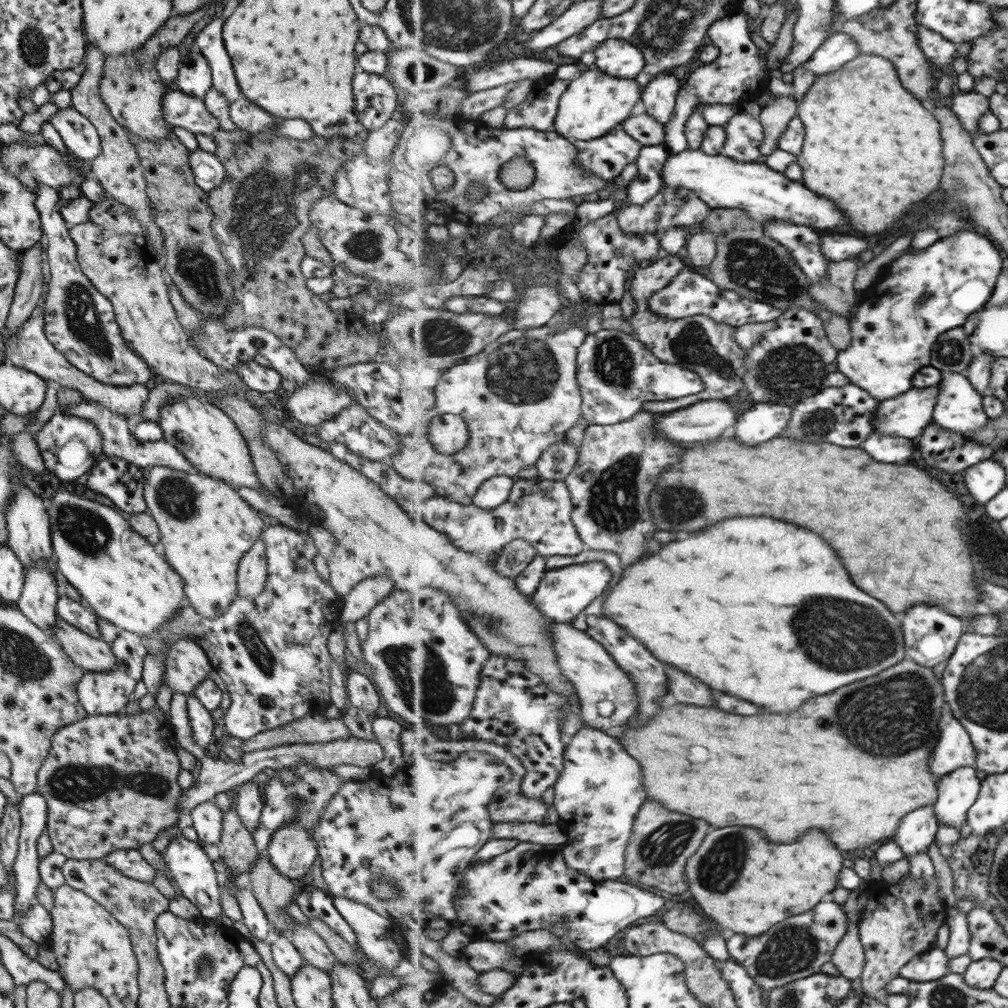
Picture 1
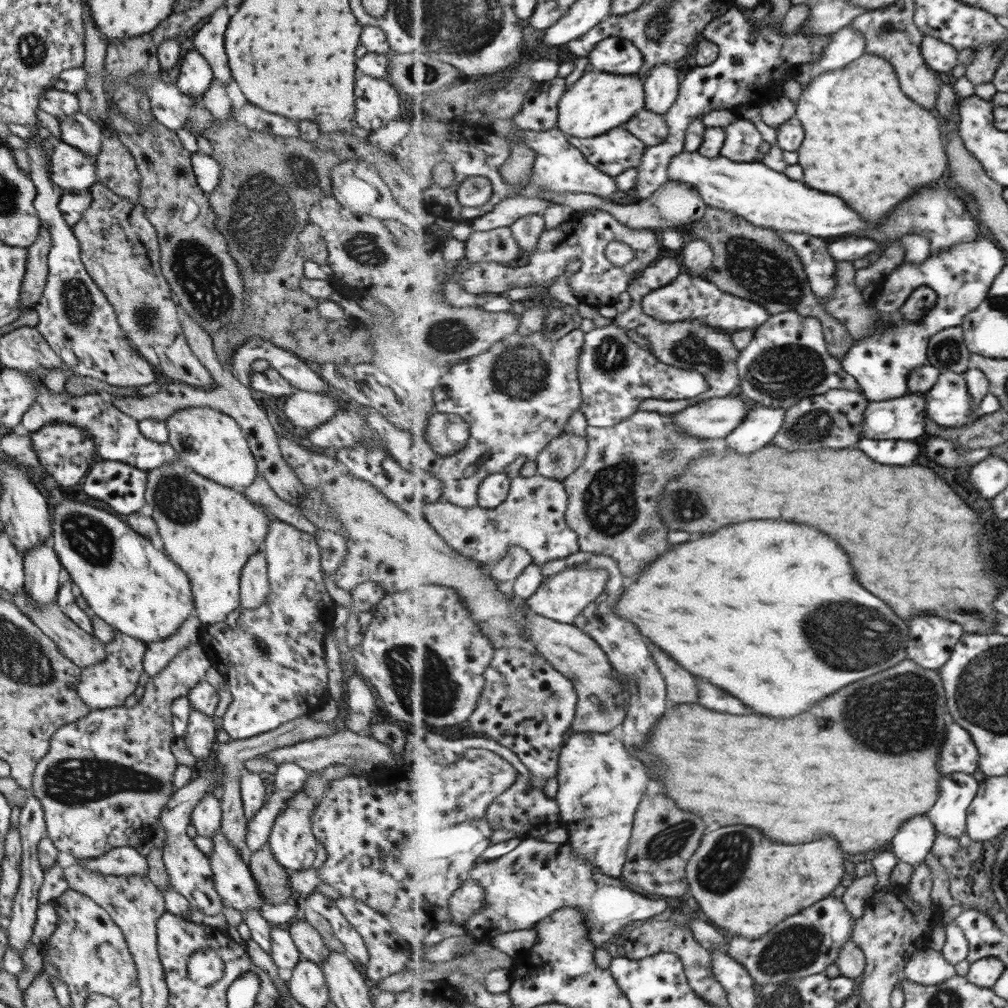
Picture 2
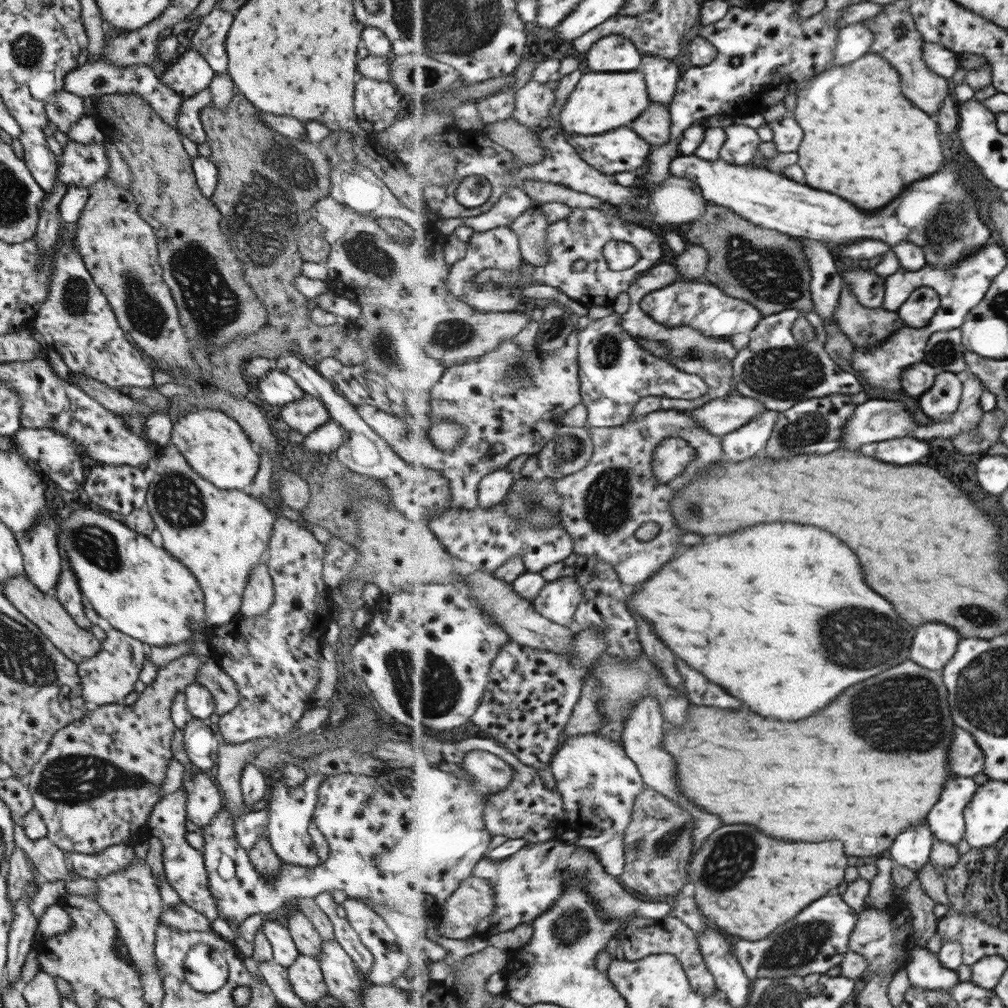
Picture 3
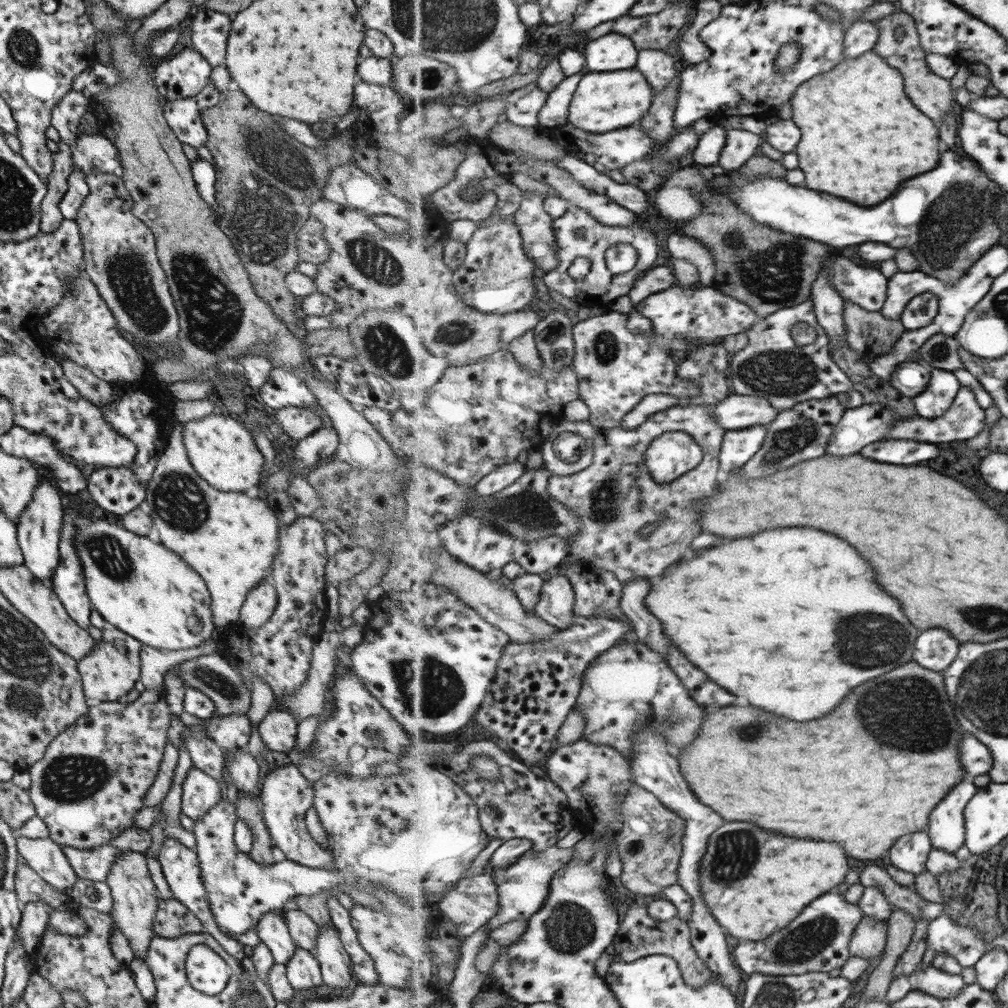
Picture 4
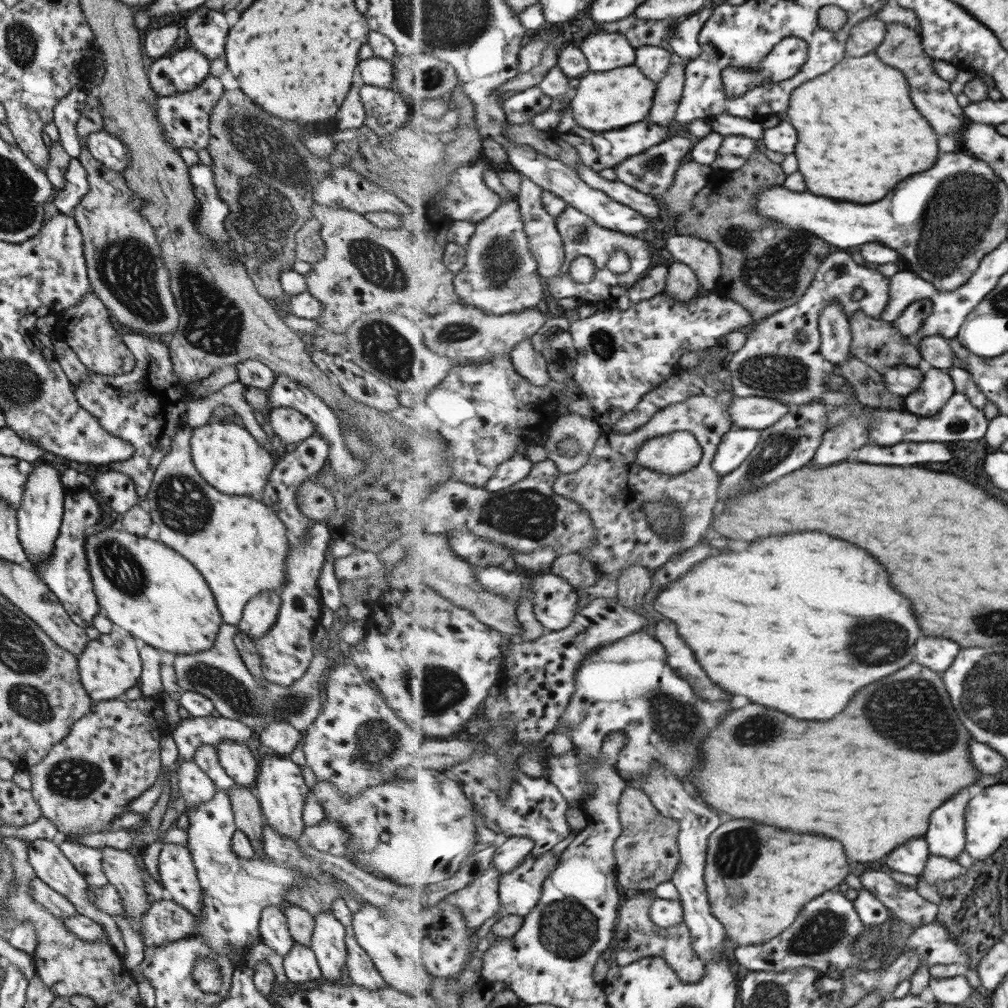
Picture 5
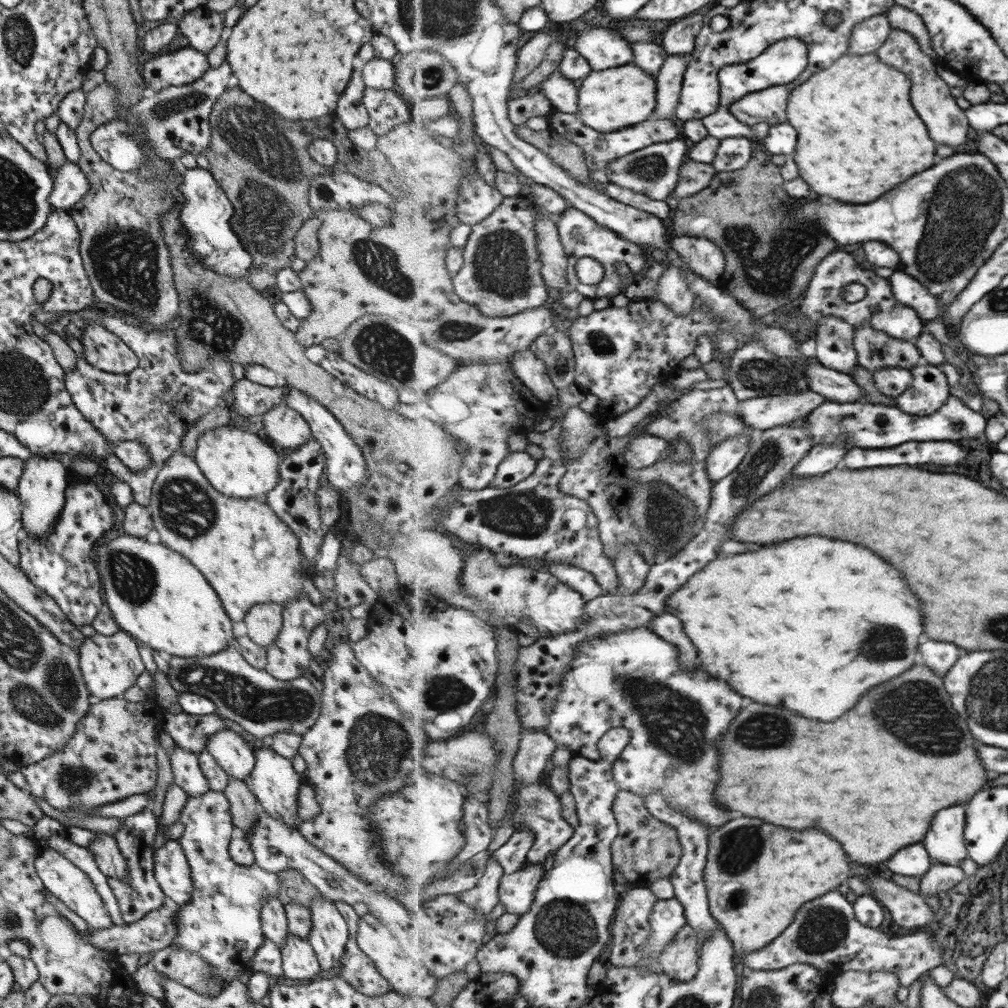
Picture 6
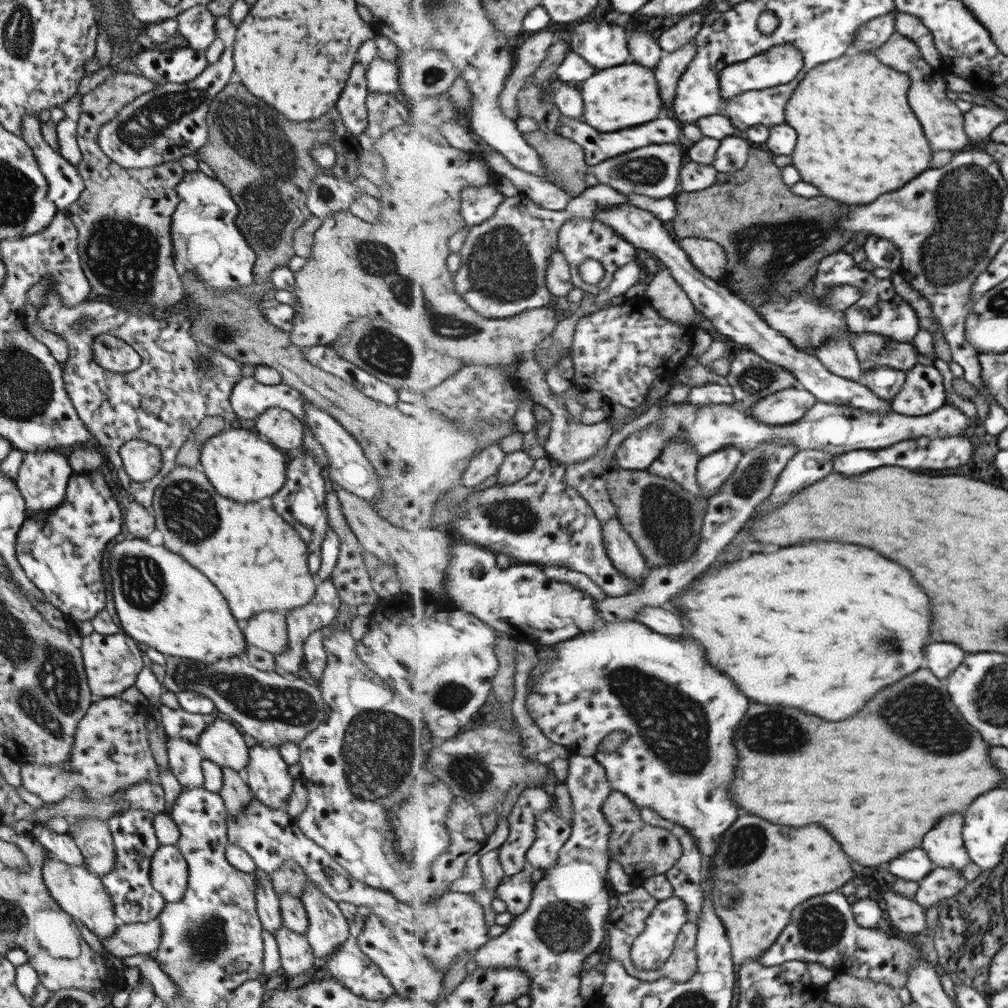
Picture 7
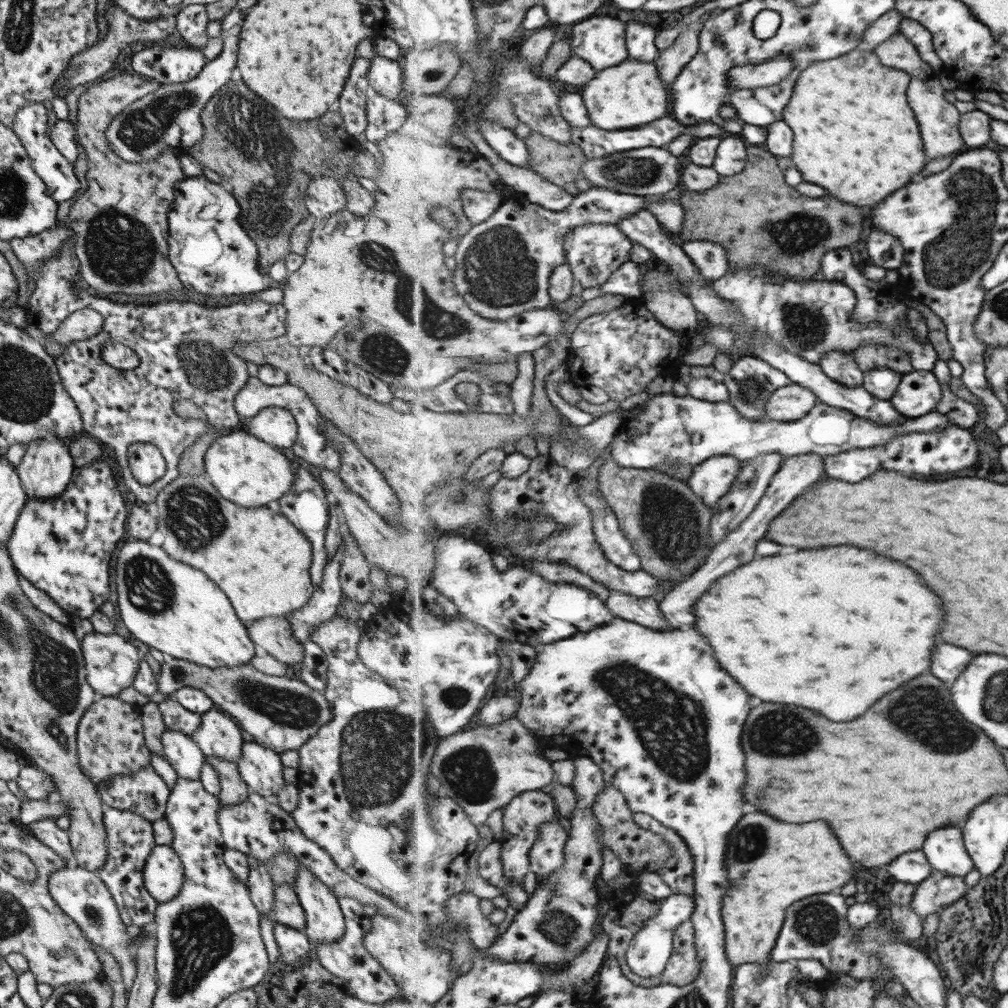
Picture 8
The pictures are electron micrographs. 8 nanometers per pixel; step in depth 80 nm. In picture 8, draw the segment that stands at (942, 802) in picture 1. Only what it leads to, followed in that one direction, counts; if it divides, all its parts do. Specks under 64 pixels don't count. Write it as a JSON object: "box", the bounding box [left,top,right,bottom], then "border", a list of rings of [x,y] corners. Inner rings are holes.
{"box":[925,828,975,877],"border":[[[941,828],[939,832],[929,834],[925,854],[935,870],[949,876],[964,877],[975,868],[961,828]]]}

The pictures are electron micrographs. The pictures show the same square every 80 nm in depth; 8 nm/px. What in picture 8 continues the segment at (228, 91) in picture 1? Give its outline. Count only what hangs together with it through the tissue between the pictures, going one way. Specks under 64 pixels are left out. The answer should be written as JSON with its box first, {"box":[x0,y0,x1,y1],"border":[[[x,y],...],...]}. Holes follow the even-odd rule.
{"box":[175,4,209,49],"border":[[[188,4],[180,7],[176,18],[175,30],[191,49],[200,49],[207,44],[205,25],[209,21],[205,5]]]}

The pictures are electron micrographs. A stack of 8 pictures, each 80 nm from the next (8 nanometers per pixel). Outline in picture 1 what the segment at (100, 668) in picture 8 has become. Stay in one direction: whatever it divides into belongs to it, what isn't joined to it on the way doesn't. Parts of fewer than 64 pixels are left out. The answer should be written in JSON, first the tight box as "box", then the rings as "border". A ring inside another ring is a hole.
{"box":[76,629,147,715],"border":[[[118,629],[115,639],[109,645],[113,657],[115,657],[115,668],[109,672],[84,671],[76,684],[77,698],[88,715],[123,712],[127,696],[133,692],[135,683],[142,678],[142,664],[147,652],[140,636],[133,632]]]}

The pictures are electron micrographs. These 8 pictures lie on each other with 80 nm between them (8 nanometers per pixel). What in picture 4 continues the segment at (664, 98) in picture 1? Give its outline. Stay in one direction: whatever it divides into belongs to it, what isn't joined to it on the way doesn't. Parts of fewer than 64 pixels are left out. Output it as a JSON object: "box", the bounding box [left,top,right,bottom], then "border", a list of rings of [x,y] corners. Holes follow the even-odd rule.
{"box":[636,49,677,93],"border":[[[658,49],[640,50],[640,61],[636,69],[649,78],[651,86],[655,86],[655,93],[663,92],[677,78],[675,60],[667,52]]]}

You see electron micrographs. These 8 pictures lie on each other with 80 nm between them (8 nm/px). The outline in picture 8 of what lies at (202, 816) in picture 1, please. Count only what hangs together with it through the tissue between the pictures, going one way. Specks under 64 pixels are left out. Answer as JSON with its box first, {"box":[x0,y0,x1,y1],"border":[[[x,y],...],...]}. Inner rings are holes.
{"box":[160,729,204,780],"border":[[[165,729],[160,736],[162,754],[179,778],[198,780],[204,754],[186,734]]]}

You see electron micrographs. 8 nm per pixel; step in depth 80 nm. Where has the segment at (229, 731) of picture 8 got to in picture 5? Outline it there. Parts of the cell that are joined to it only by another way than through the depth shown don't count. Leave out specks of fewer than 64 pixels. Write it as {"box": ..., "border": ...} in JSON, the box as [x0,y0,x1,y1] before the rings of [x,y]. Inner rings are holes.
{"box":[213,740,257,788],"border":[[[222,740],[213,745],[217,760],[225,774],[235,785],[252,788],[257,772],[257,762],[249,749],[237,741]]]}

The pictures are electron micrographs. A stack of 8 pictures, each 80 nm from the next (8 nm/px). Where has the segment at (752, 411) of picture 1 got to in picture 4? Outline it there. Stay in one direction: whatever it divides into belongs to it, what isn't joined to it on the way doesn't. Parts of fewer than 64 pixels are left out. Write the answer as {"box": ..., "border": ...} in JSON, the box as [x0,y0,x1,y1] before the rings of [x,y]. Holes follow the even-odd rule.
{"box":[720,425,769,473],"border":[[[769,425],[751,426],[748,429],[730,430],[724,436],[720,452],[720,468],[730,473],[751,461],[769,436]]]}

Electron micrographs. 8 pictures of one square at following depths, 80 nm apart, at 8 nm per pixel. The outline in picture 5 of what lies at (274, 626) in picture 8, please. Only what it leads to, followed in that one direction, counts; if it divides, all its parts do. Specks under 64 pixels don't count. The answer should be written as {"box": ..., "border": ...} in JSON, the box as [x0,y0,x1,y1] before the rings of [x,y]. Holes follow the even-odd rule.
{"box":[237,591,280,639],"border":[[[273,591],[249,599],[237,624],[240,632],[251,639],[259,638],[274,625],[279,607],[280,598]]]}

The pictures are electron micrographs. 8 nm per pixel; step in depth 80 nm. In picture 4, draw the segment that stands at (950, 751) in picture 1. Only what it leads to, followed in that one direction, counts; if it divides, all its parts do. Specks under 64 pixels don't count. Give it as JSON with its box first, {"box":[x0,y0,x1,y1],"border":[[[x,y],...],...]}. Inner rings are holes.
{"box":[961,734,995,779],"border":[[[967,734],[961,742],[961,762],[968,779],[981,774],[990,774],[994,769],[995,757],[991,749],[976,736]]]}

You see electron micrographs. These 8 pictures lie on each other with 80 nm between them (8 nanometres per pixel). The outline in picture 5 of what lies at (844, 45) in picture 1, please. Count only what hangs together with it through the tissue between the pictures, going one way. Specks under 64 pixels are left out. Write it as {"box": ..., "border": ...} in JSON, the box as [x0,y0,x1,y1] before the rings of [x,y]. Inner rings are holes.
{"box":[846,17,887,57],"border":[[[873,17],[858,22],[852,28],[847,42],[846,53],[850,57],[863,57],[874,53],[887,35],[887,23]]]}

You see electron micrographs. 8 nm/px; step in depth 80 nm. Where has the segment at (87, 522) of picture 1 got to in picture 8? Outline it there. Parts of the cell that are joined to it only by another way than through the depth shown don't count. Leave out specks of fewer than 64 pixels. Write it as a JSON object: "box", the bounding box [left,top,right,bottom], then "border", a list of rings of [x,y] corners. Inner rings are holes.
{"box":[115,540,255,669],"border":[[[124,540],[119,546],[115,562],[115,588],[117,610],[131,640],[139,640],[160,653],[209,669],[247,665],[255,655],[255,645],[248,637],[245,626],[235,616],[223,592],[201,574],[183,562],[169,558],[161,548],[150,546],[146,541]]]}

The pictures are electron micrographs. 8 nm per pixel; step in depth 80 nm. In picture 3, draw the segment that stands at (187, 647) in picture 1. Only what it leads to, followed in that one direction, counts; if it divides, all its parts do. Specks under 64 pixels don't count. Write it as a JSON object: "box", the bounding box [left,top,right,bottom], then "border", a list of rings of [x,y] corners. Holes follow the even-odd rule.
{"box":[24,652,208,854],"border":[[[189,652],[185,656],[178,657],[171,660],[168,664],[157,670],[157,676],[150,684],[145,685],[142,692],[138,693],[138,697],[132,705],[123,705],[121,702],[109,703],[106,705],[96,706],[94,708],[87,708],[87,712],[78,718],[76,721],[69,723],[67,726],[61,727],[57,732],[48,740],[45,752],[35,761],[31,767],[24,782],[30,794],[32,807],[39,813],[41,820],[46,826],[46,837],[59,849],[65,852],[76,852],[79,854],[95,854],[103,850],[106,846],[113,846],[116,844],[138,844],[150,838],[149,828],[146,826],[146,820],[155,803],[163,797],[158,792],[158,786],[161,784],[165,776],[165,769],[169,759],[171,758],[171,751],[169,749],[169,742],[174,732],[174,724],[170,717],[170,704],[171,699],[175,696],[176,691],[183,691],[187,685],[194,682],[194,674],[199,670],[199,666],[207,660],[208,656],[197,657],[191,655]]]}

